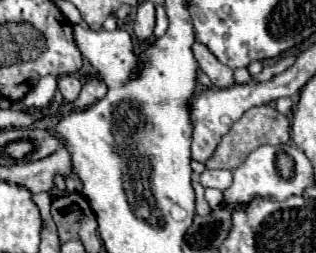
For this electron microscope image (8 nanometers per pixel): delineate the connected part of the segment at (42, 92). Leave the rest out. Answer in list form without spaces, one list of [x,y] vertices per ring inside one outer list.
[[[48,75],[44,79],[40,79],[32,89],[30,93],[22,99],[22,111],[24,113],[30,113],[34,109],[44,109],[50,105],[52,97],[56,93],[56,77]]]

